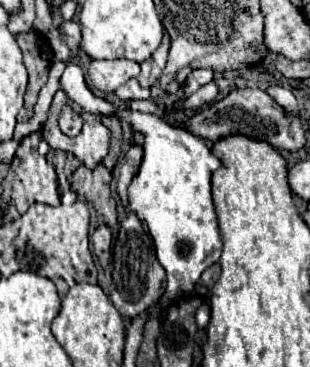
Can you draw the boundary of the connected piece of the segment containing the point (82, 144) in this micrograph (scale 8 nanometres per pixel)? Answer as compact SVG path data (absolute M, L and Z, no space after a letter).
M58 90L52 100L50 112L48 112L48 120L42 128L42 136L50 144L50 148L72 152L86 168L94 170L108 154L110 130L102 124L100 116L80 112L82 120L84 120L82 132L76 138L62 134L62 130L58 126L58 118L62 112L62 106L66 106L66 104L68 104L68 96L62 90Z

